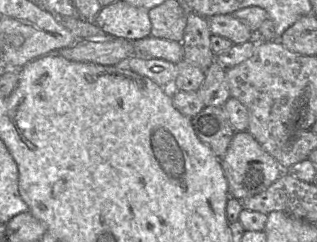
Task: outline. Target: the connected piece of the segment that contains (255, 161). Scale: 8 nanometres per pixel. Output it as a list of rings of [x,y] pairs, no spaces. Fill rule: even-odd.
[[[247,130],[235,133],[221,163],[228,181],[229,196],[238,200],[265,191],[285,171]]]

